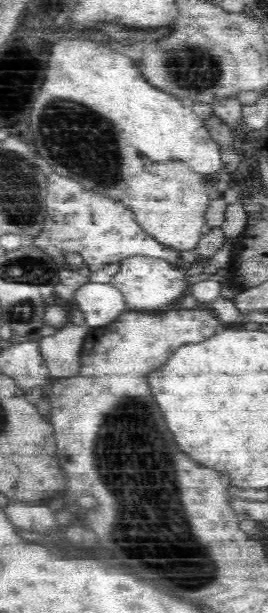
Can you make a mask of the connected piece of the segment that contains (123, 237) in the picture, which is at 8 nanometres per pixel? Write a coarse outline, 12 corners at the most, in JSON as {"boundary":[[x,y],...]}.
{"boundary":[[48,173],[46,221],[32,243],[100,263],[157,257],[207,266],[197,247],[160,243],[132,209]]}

